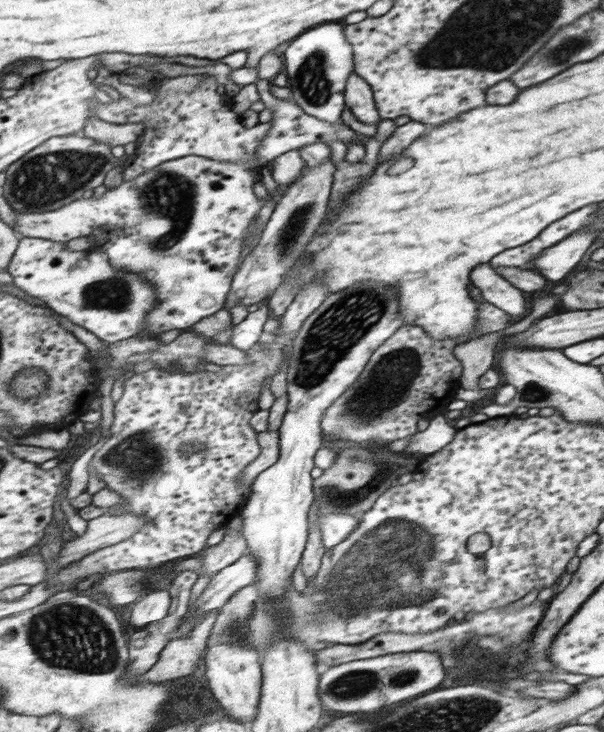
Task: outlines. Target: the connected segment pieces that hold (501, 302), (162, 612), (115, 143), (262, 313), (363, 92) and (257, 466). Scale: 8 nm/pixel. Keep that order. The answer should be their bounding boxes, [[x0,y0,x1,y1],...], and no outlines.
[[470,264,527,321],[128,590,169,630],[83,115,145,152],[229,304,269,351],[345,72,382,124],[237,430,280,494]]

